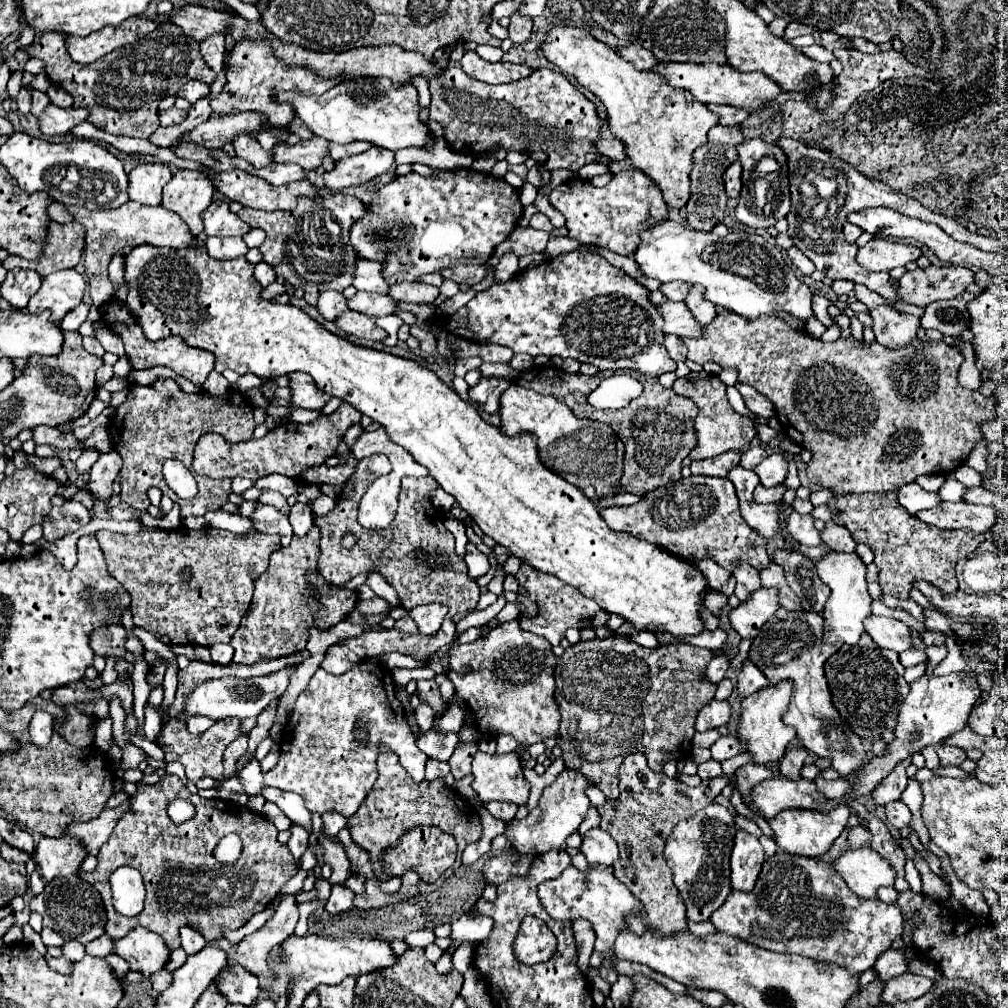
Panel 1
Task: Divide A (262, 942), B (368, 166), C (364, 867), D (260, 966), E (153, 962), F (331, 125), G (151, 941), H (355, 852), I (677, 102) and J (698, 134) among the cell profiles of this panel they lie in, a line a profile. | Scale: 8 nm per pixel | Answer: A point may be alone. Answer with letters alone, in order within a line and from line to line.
A D
B
C H
E G
F
I J

